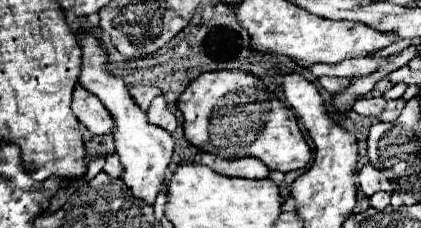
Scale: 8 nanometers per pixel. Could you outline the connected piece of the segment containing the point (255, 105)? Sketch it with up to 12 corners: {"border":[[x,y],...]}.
{"border":[[205,72],[177,100],[221,158],[305,168],[293,112],[249,72]]}

